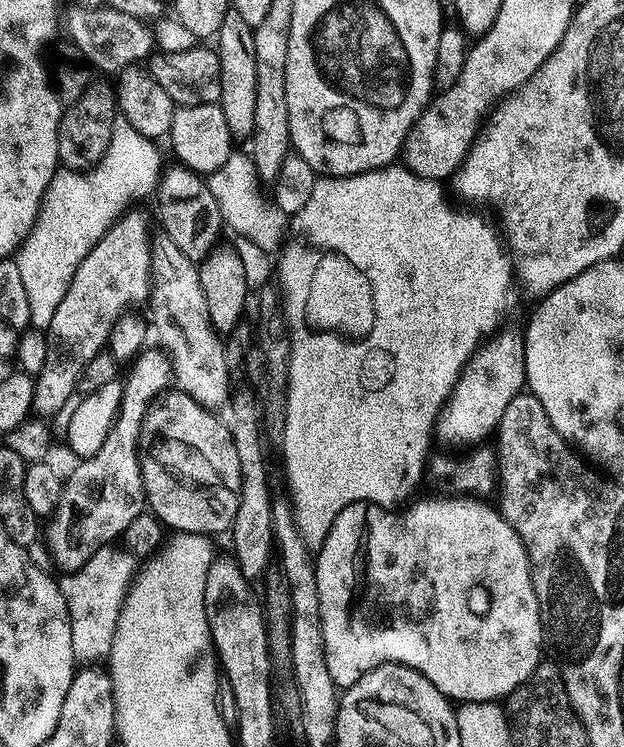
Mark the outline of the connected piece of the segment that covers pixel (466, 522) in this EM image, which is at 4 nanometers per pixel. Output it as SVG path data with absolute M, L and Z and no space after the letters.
M444 494L434 500L409 503L403 510L393 510L383 504L370 504L359 500L346 506L332 517L330 534L315 557L318 600L321 602L322 640L325 642L326 667L337 689L349 688L362 674L383 664L404 664L421 672L439 692L452 702L469 700L499 701L508 697L518 686L528 683L536 676L536 668L542 662L540 648L545 647L544 627L540 621L538 598L532 585L532 571L524 543L516 531L506 523L495 507L480 498L468 494Z

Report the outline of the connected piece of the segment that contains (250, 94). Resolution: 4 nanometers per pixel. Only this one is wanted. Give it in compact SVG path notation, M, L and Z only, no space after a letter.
M230 10L214 40L214 51L220 57L220 99L222 114L226 114L226 126L230 126L233 141L251 141L254 130L254 98L258 73L254 66L254 28Z

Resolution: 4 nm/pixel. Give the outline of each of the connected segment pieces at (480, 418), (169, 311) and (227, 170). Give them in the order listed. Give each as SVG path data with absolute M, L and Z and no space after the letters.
M501 327L495 334L487 337L480 347L473 352L469 358L467 366L460 371L460 377L456 380L456 385L452 387L452 393L448 395L434 429L434 436L437 441L444 444L453 444L460 448L463 444L476 446L493 435L500 426L502 414L506 414L506 406L518 395L525 391L526 377L524 374L524 334L523 331L515 332L512 328Z
M167 234L153 235L150 247L152 278L146 307L151 331L155 339L156 336L160 339L159 347L167 353L171 361L171 375L176 384L180 383L177 384L179 391L194 398L194 402L206 409L223 409L230 400L230 373L226 368L225 341L212 325L210 310L206 310L206 294L202 294L197 261L188 258Z
M240 150L233 151L230 158L228 158L218 170L209 173L206 181L210 192L212 192L212 196L214 196L216 200L216 204L218 204L223 223L228 228L230 226L240 235L241 239L244 239L249 244L263 248L264 252L269 254L275 253L283 245L288 232L287 213L284 213L284 211L273 202L273 199L267 196L267 193L265 196L262 192L262 187L264 186L260 176L257 174L257 168L253 164L251 155L247 153L242 154Z

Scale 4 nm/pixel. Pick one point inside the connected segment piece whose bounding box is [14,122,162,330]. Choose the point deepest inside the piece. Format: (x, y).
(79, 207)

